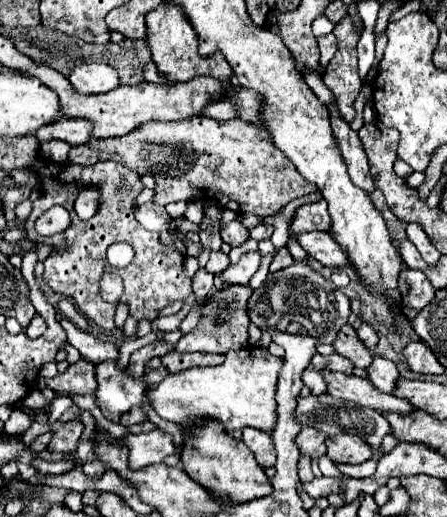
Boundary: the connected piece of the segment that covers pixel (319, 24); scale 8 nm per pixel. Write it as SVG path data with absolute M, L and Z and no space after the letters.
M317 17L317 19L313 21L313 35L315 35L315 37L327 35L327 33L333 31L333 27L335 27L335 25L333 25L327 17Z

